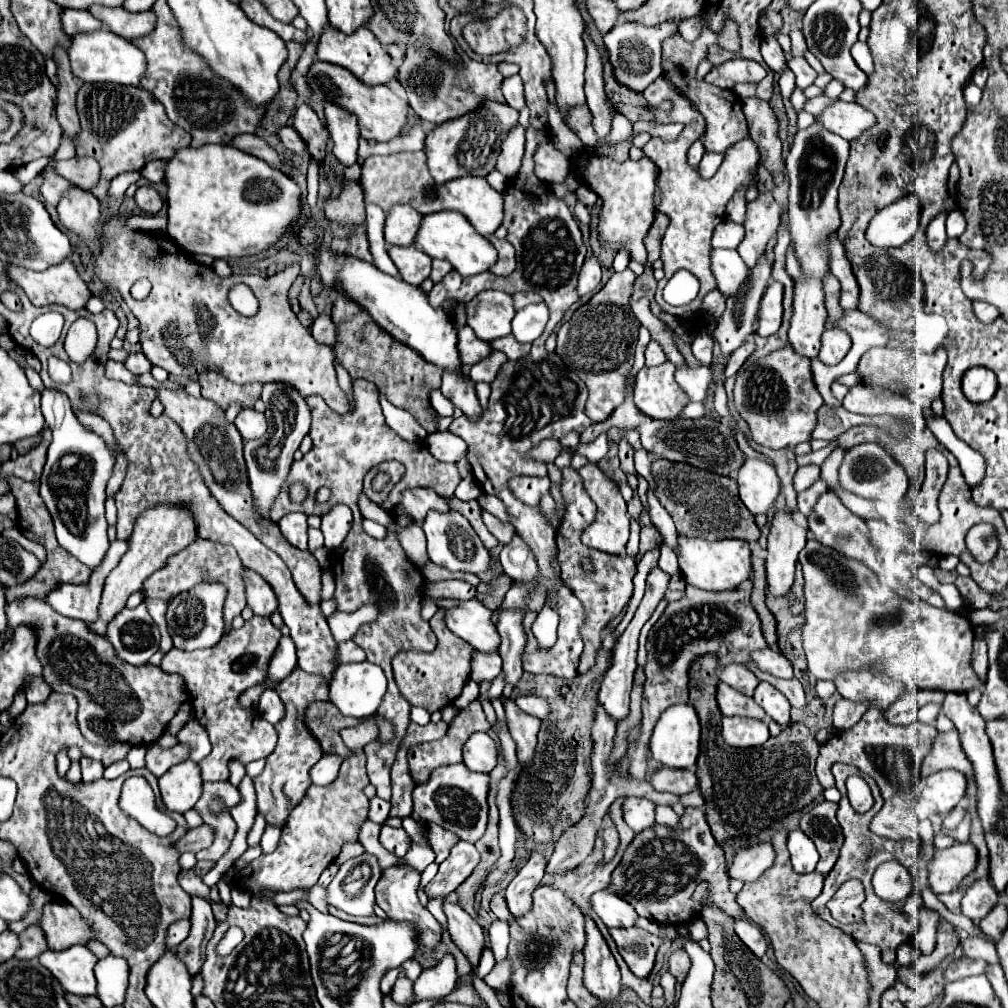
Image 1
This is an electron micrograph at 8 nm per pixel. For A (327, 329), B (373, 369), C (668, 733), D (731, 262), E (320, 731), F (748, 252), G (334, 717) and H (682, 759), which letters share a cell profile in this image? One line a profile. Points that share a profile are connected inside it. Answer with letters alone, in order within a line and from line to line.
A
B
C H
D
E G
F

